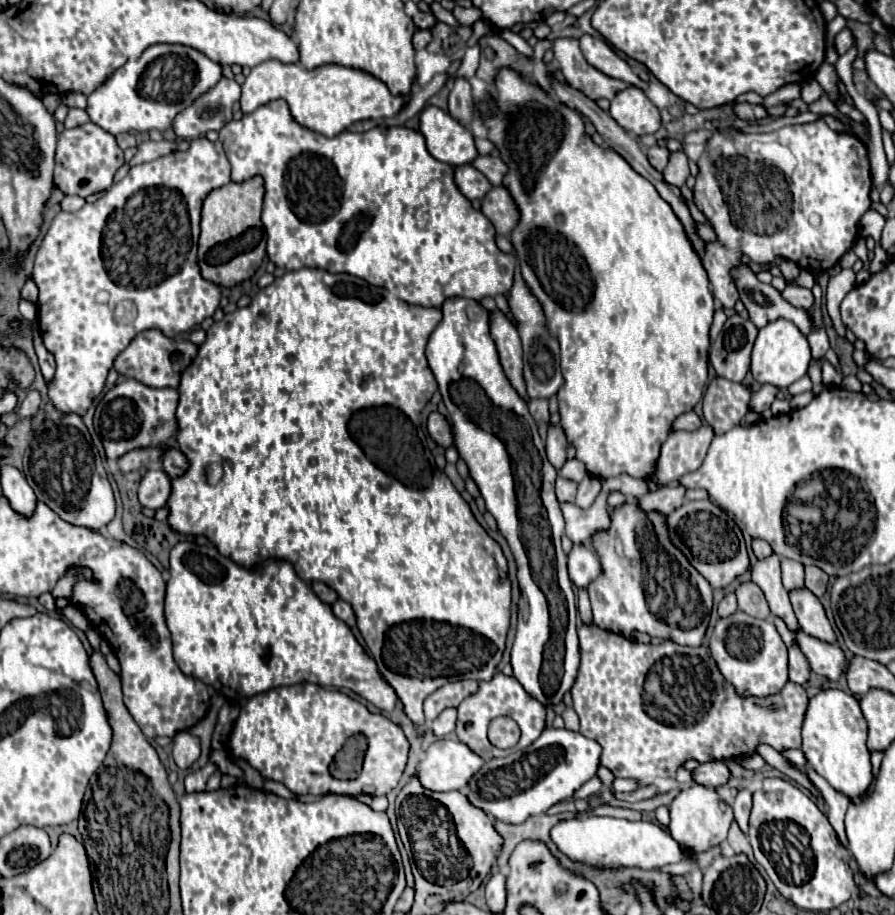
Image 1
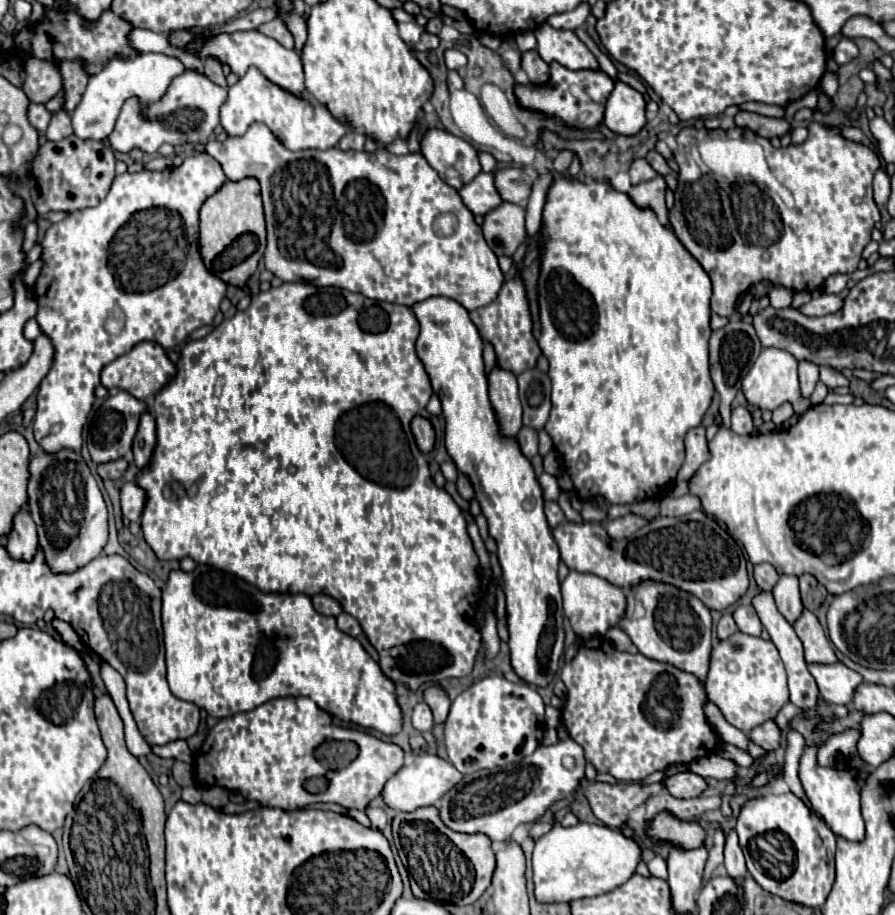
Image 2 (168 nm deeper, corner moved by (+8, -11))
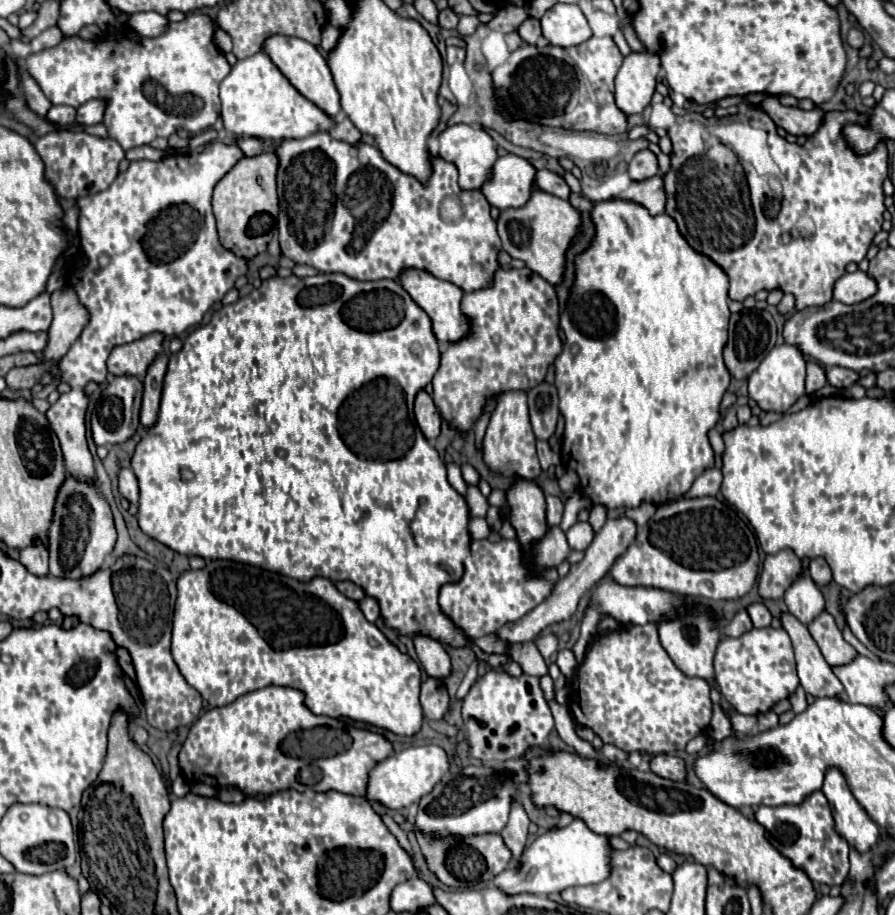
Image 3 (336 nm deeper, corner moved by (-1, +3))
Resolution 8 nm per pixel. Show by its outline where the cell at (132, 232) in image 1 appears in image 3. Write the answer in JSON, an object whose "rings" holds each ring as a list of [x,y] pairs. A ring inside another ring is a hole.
{"rings":[[[210,142],[202,152],[186,156],[186,154],[170,154],[158,162],[152,160],[134,160],[128,170],[120,172],[116,180],[104,192],[84,196],[76,200],[78,208],[78,234],[80,234],[80,252],[86,258],[84,266],[74,266],[66,278],[68,288],[72,288],[88,308],[88,324],[80,338],[72,344],[68,354],[60,360],[58,376],[62,382],[70,386],[70,392],[60,394],[60,398],[48,408],[46,416],[56,432],[64,456],[64,464],[78,480],[94,482],[94,462],[86,442],[86,408],[88,394],[84,392],[86,384],[96,380],[106,380],[106,360],[110,352],[134,340],[144,338],[152,332],[162,332],[166,336],[178,336],[188,328],[194,328],[202,322],[204,314],[212,308],[214,302],[220,302],[228,290],[232,290],[234,282],[246,274],[246,260],[234,256],[230,250],[224,250],[218,242],[216,220],[210,208],[210,198],[216,182],[242,158],[242,150],[234,144]],[[106,254],[106,264],[100,264],[100,256]]]}

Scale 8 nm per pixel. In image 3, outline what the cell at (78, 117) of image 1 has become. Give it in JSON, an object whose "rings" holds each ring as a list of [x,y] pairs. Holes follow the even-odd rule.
{"rings":[[[52,106],[48,116],[50,122],[58,124],[58,126],[70,126],[76,122],[76,108],[72,106]]]}

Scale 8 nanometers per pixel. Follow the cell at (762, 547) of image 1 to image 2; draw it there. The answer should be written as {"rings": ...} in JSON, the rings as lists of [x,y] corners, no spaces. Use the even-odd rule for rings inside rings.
{"rings":[[[759,564],[759,566],[754,566],[754,579],[757,582],[757,586],[765,592],[771,592],[773,586],[777,584],[779,580],[779,574],[777,570],[771,566],[771,564]]]}

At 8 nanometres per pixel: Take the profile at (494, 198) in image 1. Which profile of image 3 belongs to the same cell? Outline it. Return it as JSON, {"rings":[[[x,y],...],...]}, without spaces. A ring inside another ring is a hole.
{"rings":[[[532,190],[528,204],[520,208],[506,208],[498,216],[498,234],[502,248],[512,256],[526,262],[526,266],[540,274],[550,284],[558,284],[564,270],[564,252],[570,240],[576,236],[580,214],[568,204],[568,200],[556,198],[542,190]]]}

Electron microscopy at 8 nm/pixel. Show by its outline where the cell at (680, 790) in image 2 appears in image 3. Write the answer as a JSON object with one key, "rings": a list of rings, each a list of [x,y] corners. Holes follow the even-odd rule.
{"rings":[[[658,754],[650,760],[650,768],[654,774],[668,778],[668,780],[676,780],[676,782],[684,782],[686,780],[686,764],[682,758],[678,756],[670,756],[670,754]]]}

